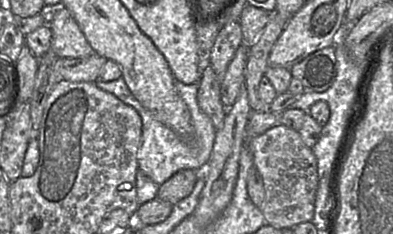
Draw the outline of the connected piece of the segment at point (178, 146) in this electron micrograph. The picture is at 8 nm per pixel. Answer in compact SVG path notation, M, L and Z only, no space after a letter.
M123 78L111 82L98 80L95 82L95 85L103 91L113 94L128 106L131 106L140 115L142 120L142 136L137 153L139 170L149 176L154 182L162 185L176 172L183 169L198 170L208 162L217 130L210 117L207 116L198 105L198 83L186 85L180 81L175 81L176 90L191 113L196 133L195 145L187 145L176 133L158 121L150 111L144 108L130 91Z

